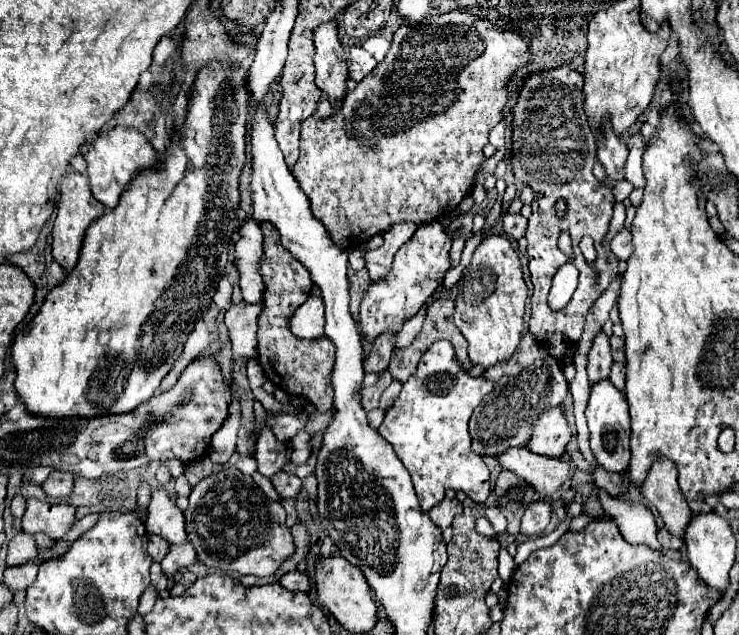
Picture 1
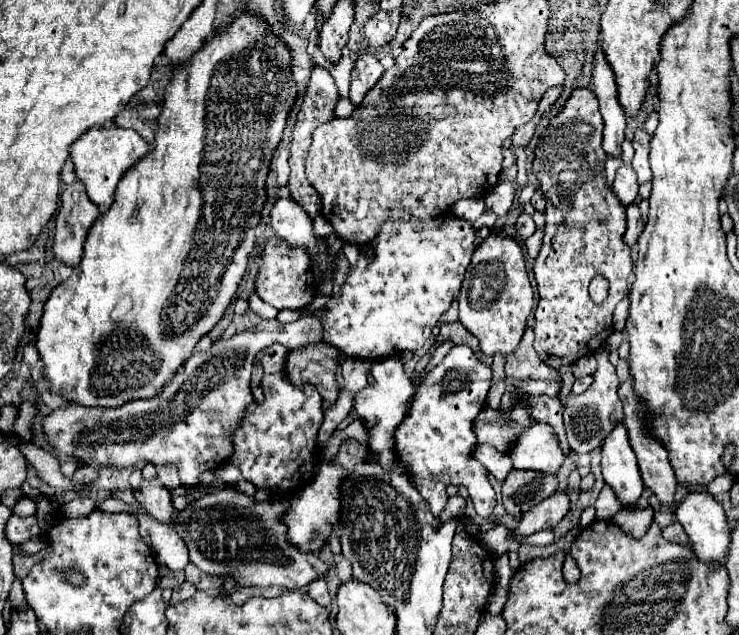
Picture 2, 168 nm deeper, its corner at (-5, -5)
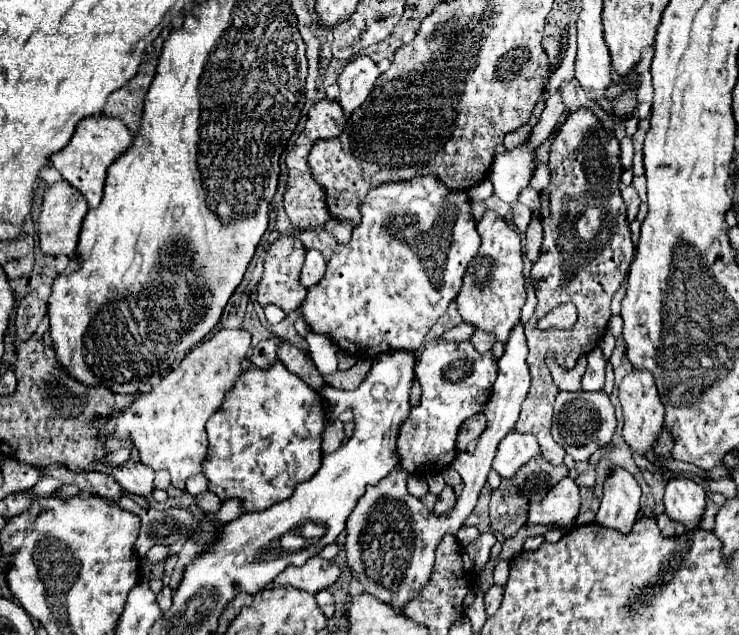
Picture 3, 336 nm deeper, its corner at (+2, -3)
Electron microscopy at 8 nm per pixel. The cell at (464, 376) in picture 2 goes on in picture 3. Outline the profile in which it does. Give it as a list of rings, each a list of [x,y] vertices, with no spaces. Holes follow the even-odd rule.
[[[436,340],[426,344],[426,350],[420,354],[414,372],[422,386],[422,398],[412,410],[412,416],[402,424],[396,448],[400,464],[406,472],[412,476],[428,476],[434,462],[452,462],[456,458],[456,436],[460,424],[476,412],[482,412],[492,392],[496,364],[492,352],[478,354],[470,342]]]

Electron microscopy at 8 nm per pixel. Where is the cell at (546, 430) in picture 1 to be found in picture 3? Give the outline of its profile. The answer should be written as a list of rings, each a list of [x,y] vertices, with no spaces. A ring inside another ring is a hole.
[[[514,430],[498,444],[498,452],[492,462],[492,468],[502,478],[512,478],[520,466],[524,466],[528,460],[532,460],[540,454],[542,454],[542,450],[540,450],[536,436]]]

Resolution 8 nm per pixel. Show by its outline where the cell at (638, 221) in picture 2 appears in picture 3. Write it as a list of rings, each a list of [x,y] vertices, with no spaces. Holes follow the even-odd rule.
[[[628,186],[628,188],[622,190],[622,200],[624,200],[626,210],[628,210],[628,222],[632,222],[636,218],[636,212],[638,212],[638,206],[640,206],[640,198],[638,198],[636,190],[632,186]]]

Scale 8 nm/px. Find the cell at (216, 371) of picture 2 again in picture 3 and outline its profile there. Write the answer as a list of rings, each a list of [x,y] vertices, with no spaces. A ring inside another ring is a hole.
[[[244,328],[216,332],[212,338],[192,348],[180,366],[166,374],[150,392],[136,396],[136,400],[122,410],[114,410],[108,416],[94,416],[92,426],[98,432],[106,432],[112,422],[114,438],[132,442],[146,466],[152,470],[168,470],[172,486],[184,490],[186,480],[200,474],[204,468],[202,464],[210,446],[204,426],[242,374],[242,360],[246,358],[250,342],[252,334]]]

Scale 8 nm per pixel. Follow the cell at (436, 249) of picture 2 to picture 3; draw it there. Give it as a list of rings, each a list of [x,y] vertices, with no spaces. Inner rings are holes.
[[[416,176],[368,192],[360,214],[362,220],[352,230],[352,240],[334,250],[324,278],[308,288],[298,312],[312,332],[330,338],[340,350],[356,358],[370,358],[388,350],[414,352],[458,296],[464,270],[478,252],[480,236],[470,212],[468,192],[448,192],[436,176]]]

